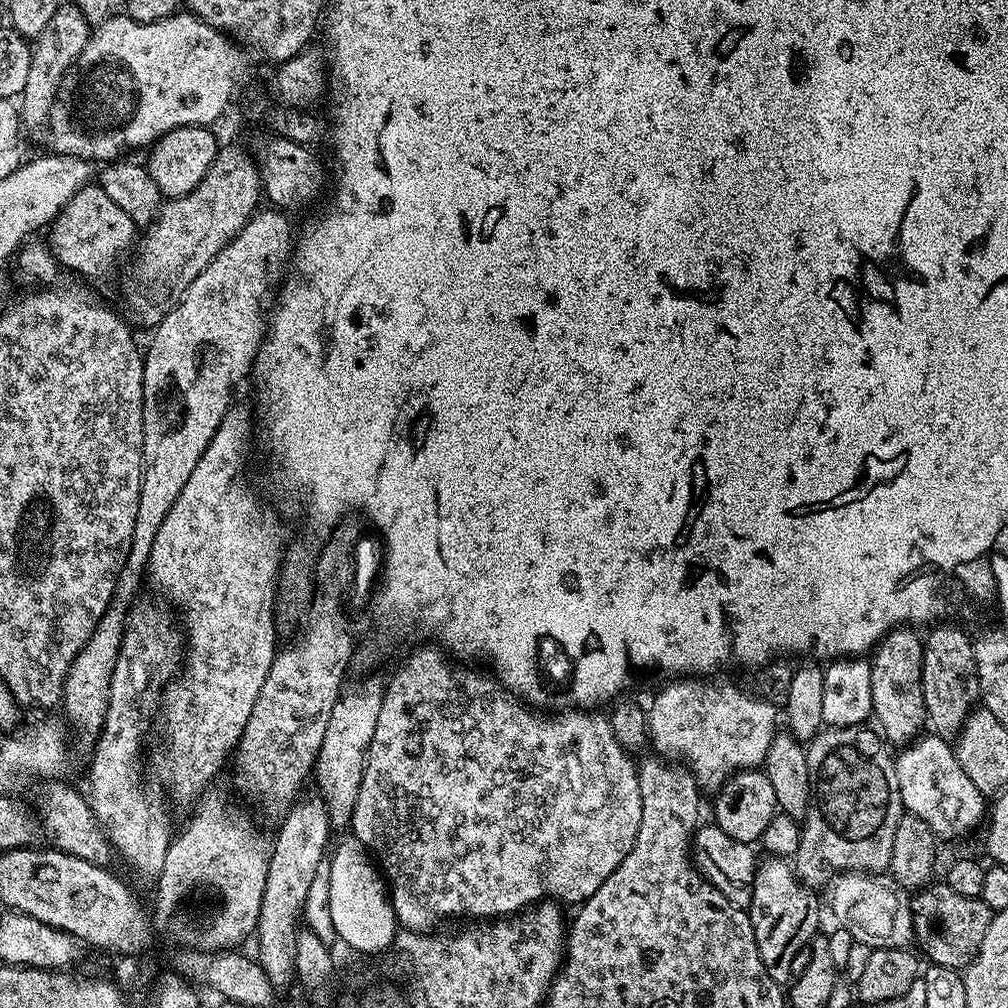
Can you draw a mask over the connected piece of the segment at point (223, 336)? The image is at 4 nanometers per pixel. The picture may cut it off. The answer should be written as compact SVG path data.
M271 210L272 212L257 211L244 224L244 229L228 243L222 251L214 257L206 266L206 270L202 270L202 274L198 274L198 278L194 278L194 282L190 282L190 290L186 290L186 294L174 306L174 310L170 310L170 314L166 314L166 318L162 318L162 322L151 329L150 336L152 341L148 344L148 352L143 353L144 358L144 473L140 476L140 492L138 502L138 515L134 522L134 534L131 535L130 546L127 550L126 562L123 563L122 570L119 571L118 580L115 582L115 594L113 600L105 610L99 624L96 627L94 634L87 640L86 646L82 648L78 655L75 656L74 662L68 671L68 677L65 680L65 695L72 698L72 706L68 707L66 714L71 724L82 734L94 738L99 735L102 725L105 722L106 706L109 700L109 684L110 678L113 676L113 668L116 665L117 654L120 652L121 640L124 637L124 628L127 624L127 613L130 608L130 603L136 598L134 597L140 582L146 576L146 569L149 562L150 550L153 549L154 536L158 534L158 527L162 524L162 519L166 518L166 514L170 510L170 506L177 500L178 494L181 493L182 486L186 486L186 482L190 479L190 473L194 470L194 466L198 466L198 458L202 458L202 454L206 450L206 446L214 438L214 434L218 430L218 426L222 422L222 418L228 413L230 405L233 403L232 384L236 384L243 378L246 372L251 373L256 361L256 352L260 349L260 343L266 335L266 308L260 305L260 300L264 300L268 296L268 272L276 272L280 267L283 269L290 260L290 249L294 244L294 232L292 236L292 224L287 220L285 213L280 210Z

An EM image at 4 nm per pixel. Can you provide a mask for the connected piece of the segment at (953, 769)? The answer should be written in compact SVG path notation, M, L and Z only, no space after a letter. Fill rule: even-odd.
M924 734L895 753L898 790L907 815L922 818L937 838L964 836L981 827L986 816L986 797L966 778L956 761L953 745L935 734Z

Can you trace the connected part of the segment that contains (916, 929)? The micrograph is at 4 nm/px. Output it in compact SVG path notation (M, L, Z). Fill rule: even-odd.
M933 882L919 889L911 897L910 903L915 947L921 953L924 951L932 964L941 964L957 970L967 968L978 954L982 938L986 938L986 930L990 930L994 915L992 908L986 906L982 899L958 894L958 890L950 890L946 882Z

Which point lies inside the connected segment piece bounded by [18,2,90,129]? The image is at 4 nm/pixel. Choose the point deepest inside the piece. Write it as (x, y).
(54, 54)

